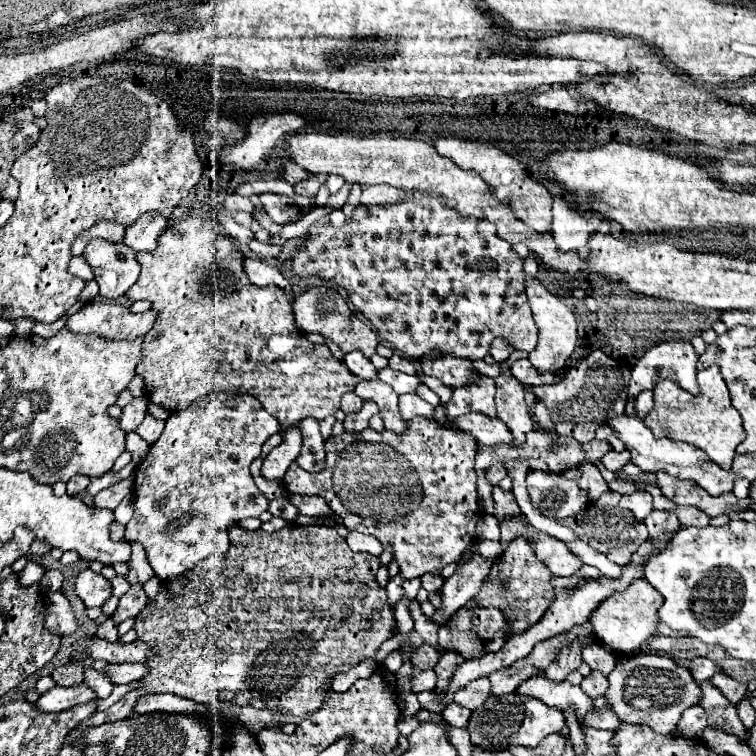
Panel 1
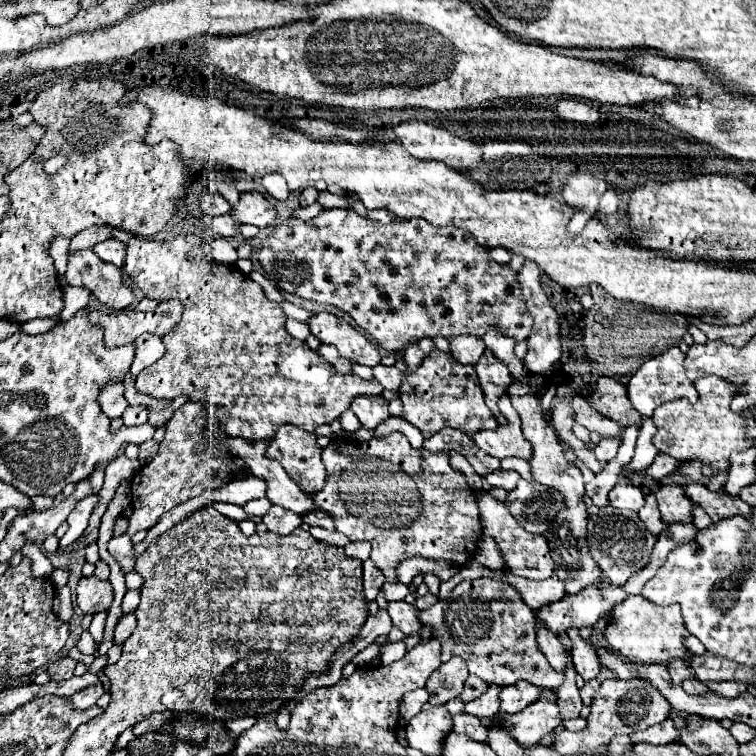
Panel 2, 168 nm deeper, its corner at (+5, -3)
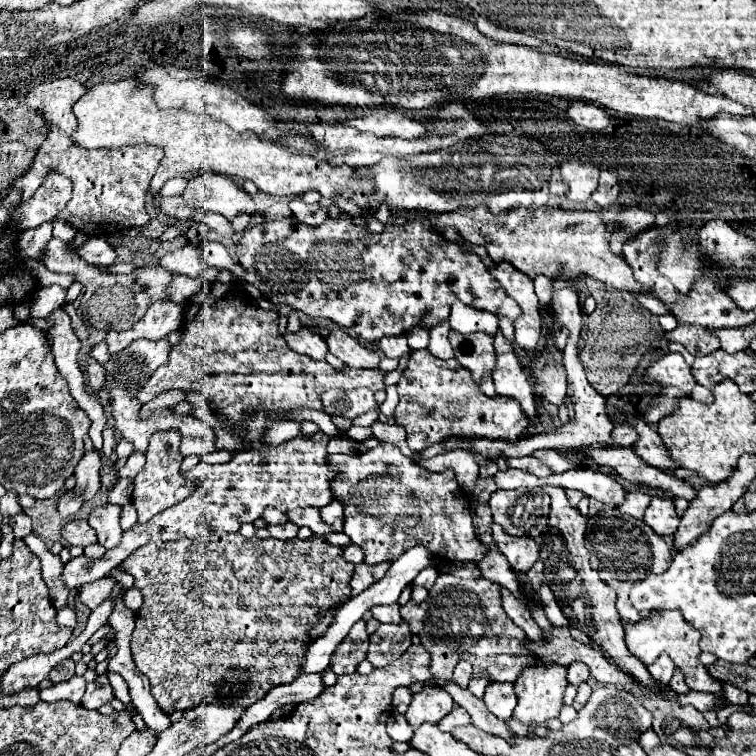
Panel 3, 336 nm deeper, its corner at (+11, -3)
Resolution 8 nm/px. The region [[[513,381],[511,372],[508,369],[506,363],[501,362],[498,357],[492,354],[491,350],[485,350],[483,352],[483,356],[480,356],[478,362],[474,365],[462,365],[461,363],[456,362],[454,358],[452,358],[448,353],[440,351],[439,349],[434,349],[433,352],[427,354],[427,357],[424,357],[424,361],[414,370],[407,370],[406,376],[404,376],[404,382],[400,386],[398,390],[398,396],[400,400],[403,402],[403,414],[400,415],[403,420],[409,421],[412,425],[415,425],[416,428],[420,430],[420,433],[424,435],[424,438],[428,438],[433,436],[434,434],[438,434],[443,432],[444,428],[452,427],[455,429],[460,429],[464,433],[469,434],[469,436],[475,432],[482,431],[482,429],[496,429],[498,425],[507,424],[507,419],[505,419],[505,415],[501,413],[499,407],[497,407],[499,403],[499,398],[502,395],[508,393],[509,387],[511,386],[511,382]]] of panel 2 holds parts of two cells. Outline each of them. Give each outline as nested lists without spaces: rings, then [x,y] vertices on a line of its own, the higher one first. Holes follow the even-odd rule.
[[[439,349],[427,354],[417,369],[406,371],[398,394],[404,405],[400,416],[415,425],[425,439],[443,432],[446,427],[460,429],[469,436],[482,429],[498,427],[493,412],[487,408],[475,366],[462,365]]]
[[[485,350],[483,356],[480,356],[474,366],[480,388],[484,392],[487,408],[493,412],[498,425],[507,424],[505,415],[497,407],[499,398],[508,393],[511,382],[513,381],[507,364],[494,356],[491,350]]]

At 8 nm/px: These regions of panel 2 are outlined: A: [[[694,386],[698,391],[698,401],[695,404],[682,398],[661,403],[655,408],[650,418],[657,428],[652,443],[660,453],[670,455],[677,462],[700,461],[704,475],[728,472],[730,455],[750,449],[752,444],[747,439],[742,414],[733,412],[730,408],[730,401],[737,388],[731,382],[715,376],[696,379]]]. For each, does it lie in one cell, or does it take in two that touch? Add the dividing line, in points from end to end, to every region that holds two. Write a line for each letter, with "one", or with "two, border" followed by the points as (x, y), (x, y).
A: one

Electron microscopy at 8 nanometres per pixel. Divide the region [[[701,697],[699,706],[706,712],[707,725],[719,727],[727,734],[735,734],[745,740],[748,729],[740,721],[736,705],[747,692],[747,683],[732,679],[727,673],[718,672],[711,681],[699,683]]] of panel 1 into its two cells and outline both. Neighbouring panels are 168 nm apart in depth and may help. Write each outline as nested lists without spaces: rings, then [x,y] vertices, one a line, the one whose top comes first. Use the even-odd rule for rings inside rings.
[[[718,672],[712,676],[712,684],[724,693],[724,697],[733,705],[738,705],[743,700],[747,692],[747,683],[739,682],[732,679],[727,673]]]
[[[712,681],[701,682],[699,686],[701,688],[699,706],[706,712],[707,725],[719,727],[727,731],[727,734],[735,734],[741,740],[745,740],[748,729],[740,721],[736,705],[731,704]]]

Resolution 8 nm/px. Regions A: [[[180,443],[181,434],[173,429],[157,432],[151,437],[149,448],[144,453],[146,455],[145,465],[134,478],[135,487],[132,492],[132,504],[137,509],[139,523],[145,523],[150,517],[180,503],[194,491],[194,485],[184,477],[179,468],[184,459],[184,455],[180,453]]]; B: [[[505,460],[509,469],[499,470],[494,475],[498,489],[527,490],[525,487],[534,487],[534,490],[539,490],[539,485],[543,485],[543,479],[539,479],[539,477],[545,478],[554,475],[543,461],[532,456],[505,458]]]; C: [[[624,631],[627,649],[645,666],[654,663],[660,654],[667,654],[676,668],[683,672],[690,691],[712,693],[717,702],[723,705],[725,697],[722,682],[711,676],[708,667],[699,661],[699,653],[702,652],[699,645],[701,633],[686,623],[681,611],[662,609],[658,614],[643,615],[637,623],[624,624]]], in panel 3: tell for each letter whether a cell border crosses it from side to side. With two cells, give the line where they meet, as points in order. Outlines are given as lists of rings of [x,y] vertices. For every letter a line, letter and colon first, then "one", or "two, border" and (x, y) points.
A: one
B: two, border (509, 468), (522, 469), (538, 477)
C: one

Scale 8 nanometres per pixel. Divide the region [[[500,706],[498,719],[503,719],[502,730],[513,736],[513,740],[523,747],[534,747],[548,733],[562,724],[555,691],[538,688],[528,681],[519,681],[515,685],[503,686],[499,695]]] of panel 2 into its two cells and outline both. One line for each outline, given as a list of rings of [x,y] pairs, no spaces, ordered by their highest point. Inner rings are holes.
[[[519,681],[515,685],[503,686],[499,695],[499,713],[517,713],[531,705],[531,703],[535,703],[546,692],[550,692],[550,690],[538,688],[528,681]]]
[[[555,691],[546,692],[535,703],[512,714],[500,712],[503,719],[502,730],[513,736],[513,740],[523,747],[534,747],[548,733],[562,724]]]

